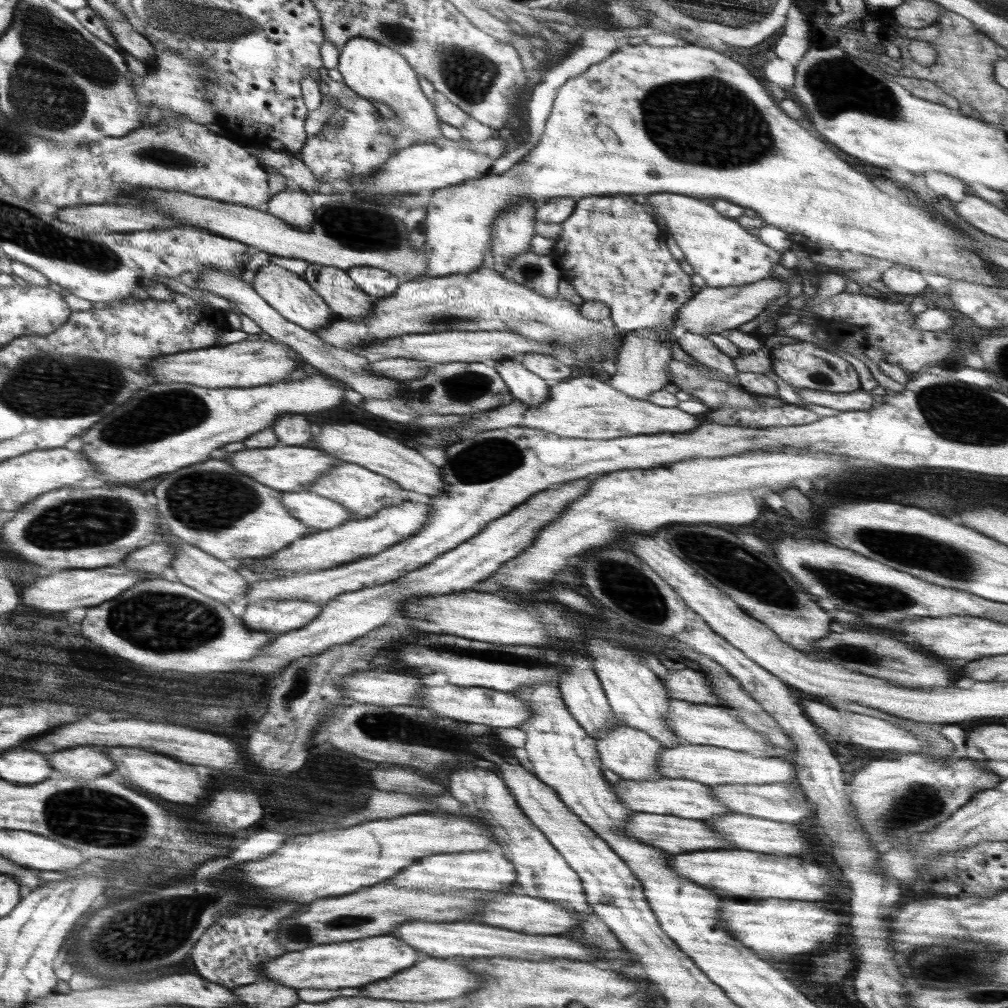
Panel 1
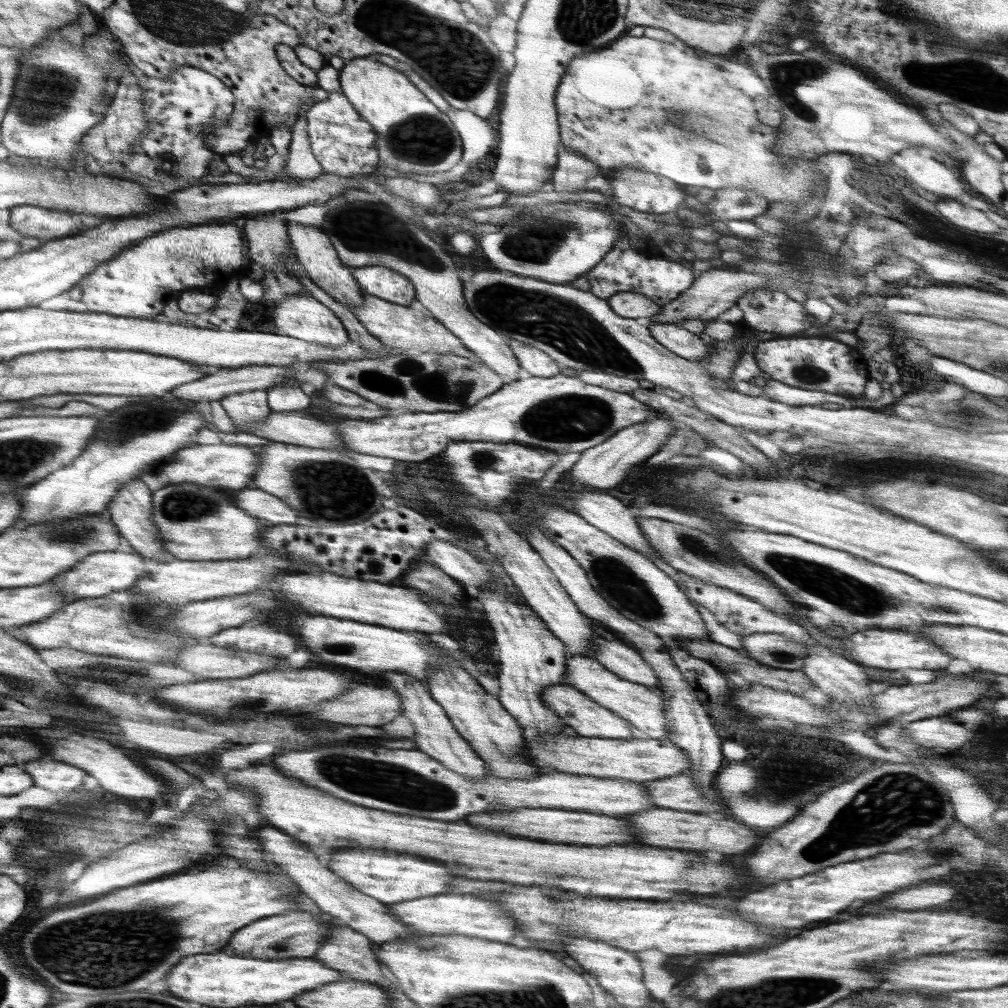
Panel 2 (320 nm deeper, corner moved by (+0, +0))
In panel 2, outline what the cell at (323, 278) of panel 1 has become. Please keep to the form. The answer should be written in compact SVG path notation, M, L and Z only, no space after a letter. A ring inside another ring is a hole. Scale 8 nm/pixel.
M364 292L363 303L353 308L352 314L356 315L364 328L367 328L367 331L385 346L401 348L404 351L418 350L422 353L452 352L461 357L469 357L471 354L471 351L457 336L454 336L441 322L417 305L402 306Z

